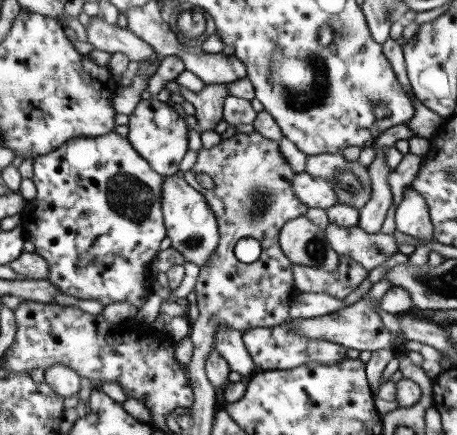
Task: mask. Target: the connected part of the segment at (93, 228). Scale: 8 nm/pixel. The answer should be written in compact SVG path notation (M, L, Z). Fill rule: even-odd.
M115 131L103 134L103 136L77 137L65 140L63 145L57 146L53 152L37 156L32 160L32 175L30 178L35 186L36 194L31 200L26 200L25 206L19 214L19 225L26 230L27 239L34 246L34 253L40 256L47 264L49 270L46 279L48 284L63 295L72 296L79 300L95 300L101 306L109 306L114 302L127 302L137 310L143 306L147 297L151 294L151 279L145 276L145 270L150 270L151 262L157 251L159 242L166 236L166 230L162 221L161 212L161 181L163 176L157 174L148 165L148 162L139 156L126 137L121 137Z

